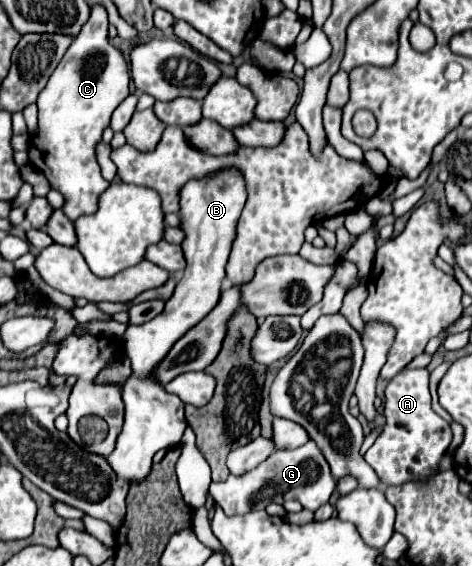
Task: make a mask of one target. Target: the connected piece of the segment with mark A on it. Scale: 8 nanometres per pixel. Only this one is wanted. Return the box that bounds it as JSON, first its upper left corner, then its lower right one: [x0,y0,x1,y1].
[365,369,451,489]

